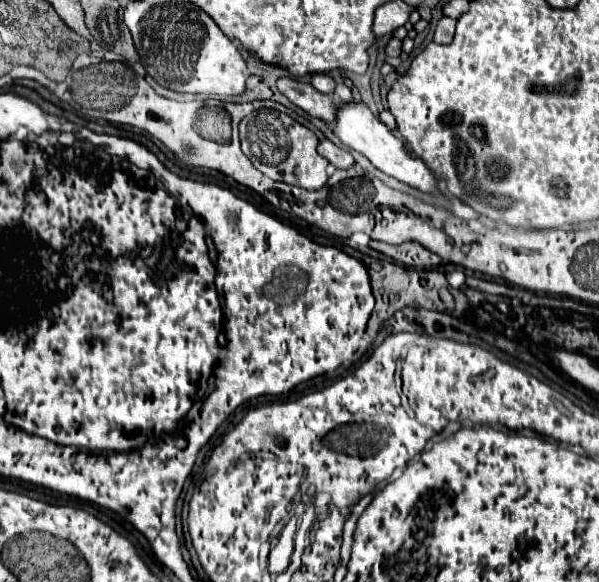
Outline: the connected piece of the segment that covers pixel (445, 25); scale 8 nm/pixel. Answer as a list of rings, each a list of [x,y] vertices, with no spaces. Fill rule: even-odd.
[[[443,17],[437,25],[437,31],[435,31],[435,37],[433,41],[435,43],[441,43],[441,45],[447,45],[453,41],[453,33],[455,33],[455,23],[451,17]]]

